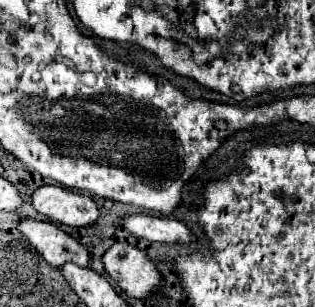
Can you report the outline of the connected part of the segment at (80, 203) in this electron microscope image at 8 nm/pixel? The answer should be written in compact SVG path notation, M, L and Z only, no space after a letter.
M44 185L32 193L32 205L54 223L70 227L92 227L98 219L98 207L88 195L64 187Z

